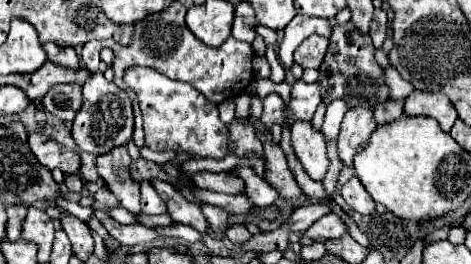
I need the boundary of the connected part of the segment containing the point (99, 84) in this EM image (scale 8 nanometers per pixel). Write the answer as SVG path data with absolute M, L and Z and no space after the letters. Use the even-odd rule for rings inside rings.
M93 73L91 81L85 81L83 85L83 107L73 121L71 135L83 151L93 155L103 155L115 147L127 145L133 135L133 103L131 97L127 97L127 91L107 81L103 73Z

